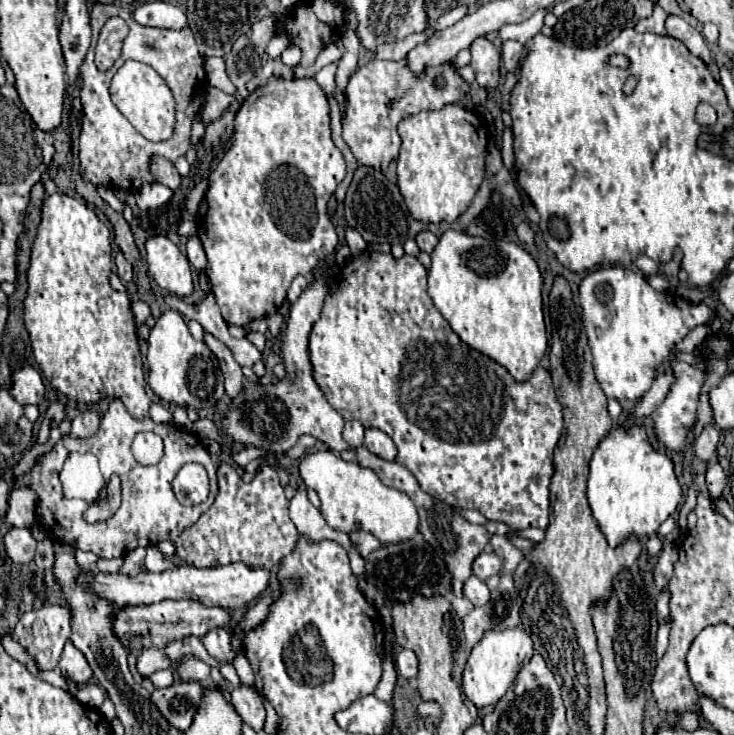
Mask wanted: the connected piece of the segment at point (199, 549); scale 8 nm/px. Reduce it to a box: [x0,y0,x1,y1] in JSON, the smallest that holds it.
[175,463,299,570]

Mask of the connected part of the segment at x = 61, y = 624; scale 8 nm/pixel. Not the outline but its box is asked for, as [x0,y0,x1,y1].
[13,605,71,669]

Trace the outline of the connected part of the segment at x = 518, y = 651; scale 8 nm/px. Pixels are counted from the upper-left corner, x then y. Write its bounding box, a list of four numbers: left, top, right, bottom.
[463,627,533,709]

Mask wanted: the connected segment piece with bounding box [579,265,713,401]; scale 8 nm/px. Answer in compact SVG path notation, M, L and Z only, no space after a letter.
M607 267L597 269L589 273L581 285L579 285L579 299L583 307L583 325L589 339L589 347L593 353L593 369L597 375L599 385L603 387L607 397L613 397L617 401L621 399L641 399L643 393L649 391L649 387L655 381L657 367L669 359L675 345L697 325L707 324L711 326L713 311L704 303L694 304L677 297L675 293L660 293L653 287L649 287L643 273L627 267Z

